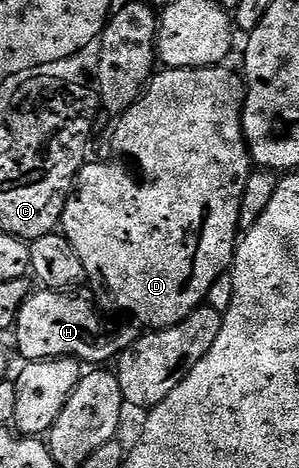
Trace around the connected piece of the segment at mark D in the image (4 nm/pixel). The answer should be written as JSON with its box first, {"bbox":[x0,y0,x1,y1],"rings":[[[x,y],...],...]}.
{"bbox":[59,67,255,330],"rings":[[[210,67],[208,69],[171,69],[162,68],[154,72],[150,82],[145,86],[141,99],[136,101],[127,112],[116,118],[117,130],[113,133],[113,153],[121,157],[121,161],[90,160],[81,168],[77,176],[75,188],[65,205],[59,226],[60,232],[75,247],[79,259],[83,259],[86,278],[98,277],[105,284],[107,292],[113,296],[113,301],[122,309],[122,314],[128,315],[134,322],[148,327],[150,330],[166,329],[191,315],[193,309],[206,304],[213,284],[221,276],[230,272],[233,264],[233,254],[237,252],[239,240],[239,211],[243,203],[243,191],[247,187],[249,174],[255,166],[249,155],[249,147],[245,133],[241,130],[241,110],[245,108],[246,88],[244,80],[237,77],[226,67]]]}

